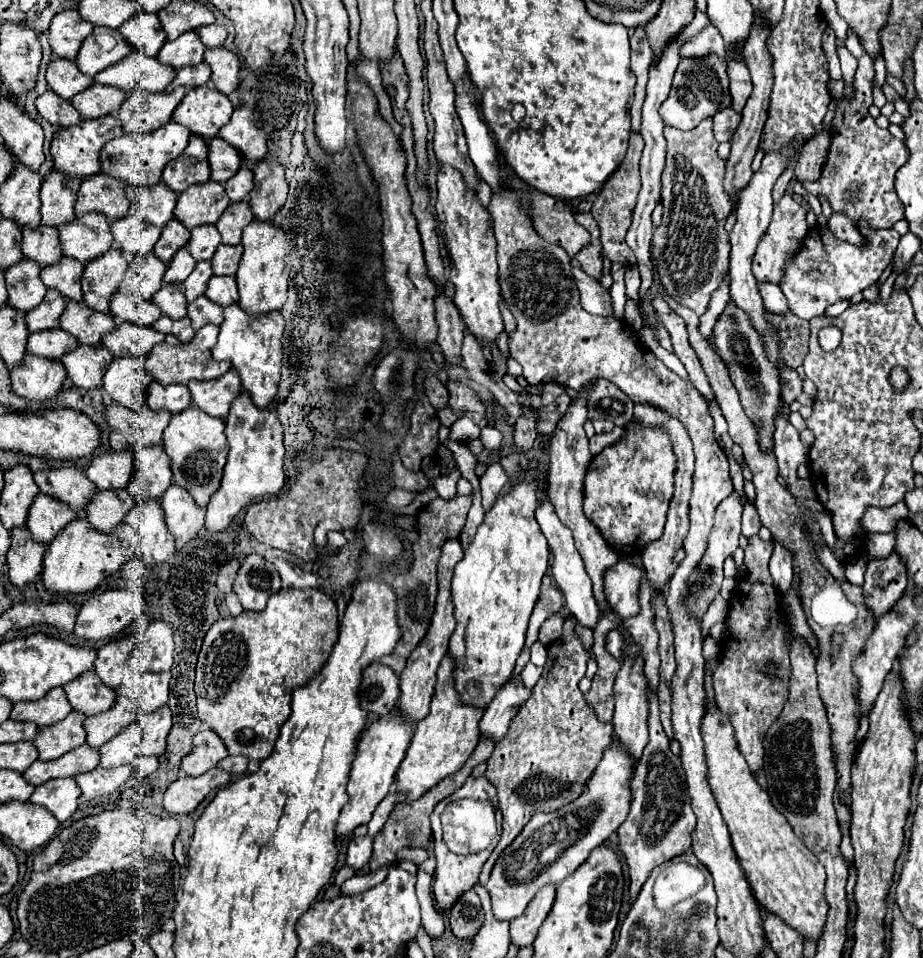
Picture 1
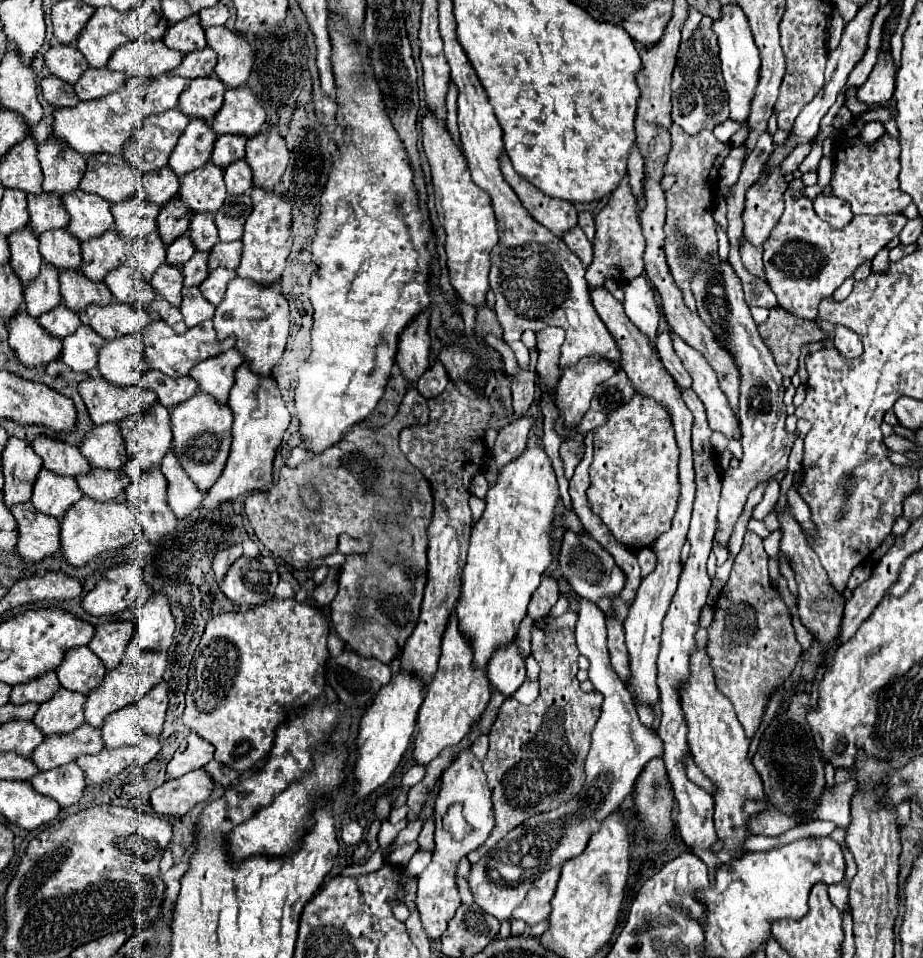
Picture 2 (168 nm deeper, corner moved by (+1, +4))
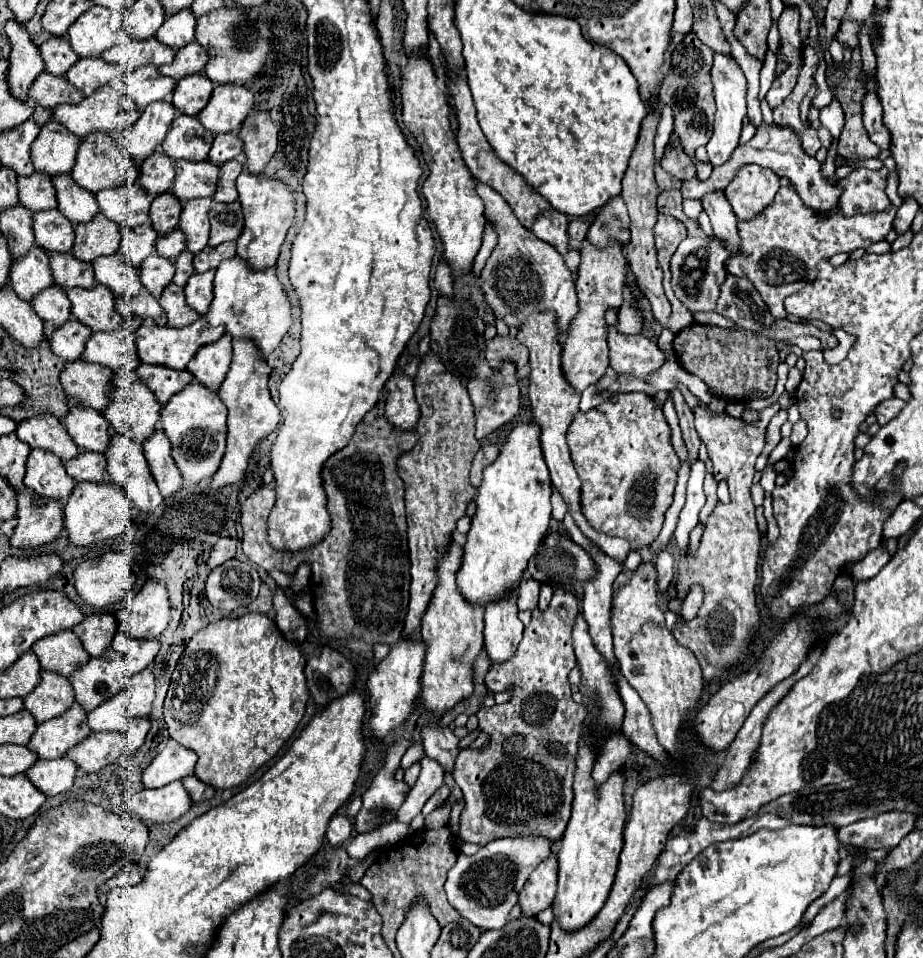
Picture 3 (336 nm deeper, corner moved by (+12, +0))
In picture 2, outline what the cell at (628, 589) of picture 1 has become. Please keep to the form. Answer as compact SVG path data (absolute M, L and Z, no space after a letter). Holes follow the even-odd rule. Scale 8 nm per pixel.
M570 530L564 534L564 540L562 540L560 566L562 566L562 576L574 588L574 592L594 602L598 602L600 598L616 598L626 584L626 574L622 572L622 568L594 538L576 536Z

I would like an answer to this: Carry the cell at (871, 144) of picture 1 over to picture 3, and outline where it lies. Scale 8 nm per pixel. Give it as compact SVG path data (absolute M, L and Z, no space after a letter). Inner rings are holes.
M887 168L883 170L853 170L845 180L837 182L843 188L843 196L839 204L843 204L843 212L847 216L855 216L855 212L879 212L887 208L889 198L885 194L887 184Z

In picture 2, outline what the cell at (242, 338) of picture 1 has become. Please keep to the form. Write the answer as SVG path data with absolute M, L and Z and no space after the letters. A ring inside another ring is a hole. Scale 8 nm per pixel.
M234 278L228 284L224 300L216 306L214 328L218 340L236 336L236 348L248 362L250 370L258 376L270 376L276 362L282 358L288 338L288 300L282 294L280 284L258 286L250 280Z

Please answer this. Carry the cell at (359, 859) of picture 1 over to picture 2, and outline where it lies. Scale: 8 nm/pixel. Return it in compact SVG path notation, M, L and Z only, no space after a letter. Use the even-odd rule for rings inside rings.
M350 822L342 828L342 840L348 846L358 846L364 840L364 828L358 822Z

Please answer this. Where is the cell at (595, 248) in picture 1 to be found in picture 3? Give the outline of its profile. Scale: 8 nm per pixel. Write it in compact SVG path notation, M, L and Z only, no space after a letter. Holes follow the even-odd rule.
M549 208L545 212L541 212L533 226L531 226L531 232L539 238L539 240L545 240L547 244L551 244L553 248L557 248L559 254L567 254L569 252L569 238L567 238L567 216Z

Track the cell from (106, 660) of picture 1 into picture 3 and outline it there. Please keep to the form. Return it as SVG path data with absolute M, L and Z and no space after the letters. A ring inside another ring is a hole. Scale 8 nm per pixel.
M101 612L101 614L89 614L85 616L83 622L79 622L73 630L77 638L83 642L83 648L91 656L103 654L107 646L111 644L115 632L117 632L117 622L111 614Z

